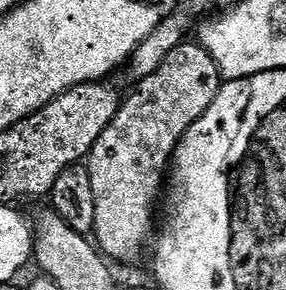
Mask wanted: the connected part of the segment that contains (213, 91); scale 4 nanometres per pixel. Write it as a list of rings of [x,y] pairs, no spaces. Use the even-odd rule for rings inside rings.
[[[184,43],[169,51],[165,63],[161,63],[161,67],[153,71],[153,75],[142,78],[138,84],[139,90],[135,97],[143,102],[140,105],[131,105],[128,109],[127,106],[120,108],[119,114],[115,116],[113,123],[109,123],[109,127],[105,127],[101,139],[97,139],[85,161],[93,179],[93,193],[97,195],[97,223],[93,237],[98,248],[115,263],[135,261],[146,249],[148,252],[157,229],[156,222],[155,225],[151,222],[155,217],[155,204],[158,201],[160,204],[161,194],[173,165],[175,149],[181,143],[185,131],[189,131],[189,127],[193,127],[193,123],[197,123],[197,119],[201,119],[201,115],[209,111],[213,99],[219,93],[221,74],[219,64],[215,62],[213,55],[209,55],[207,49],[198,43]]]

